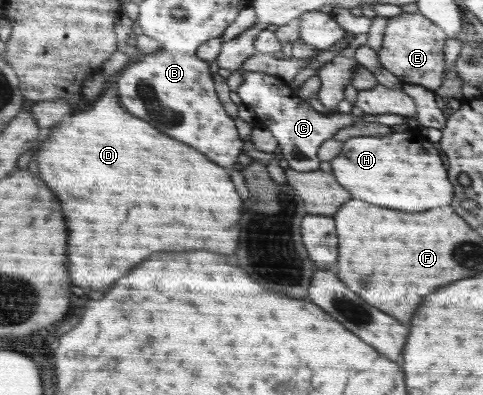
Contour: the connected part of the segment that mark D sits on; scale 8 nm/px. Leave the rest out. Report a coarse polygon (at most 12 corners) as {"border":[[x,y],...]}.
{"border":[[120,71],[39,156],[75,286],[237,250],[225,167],[123,110]]}

